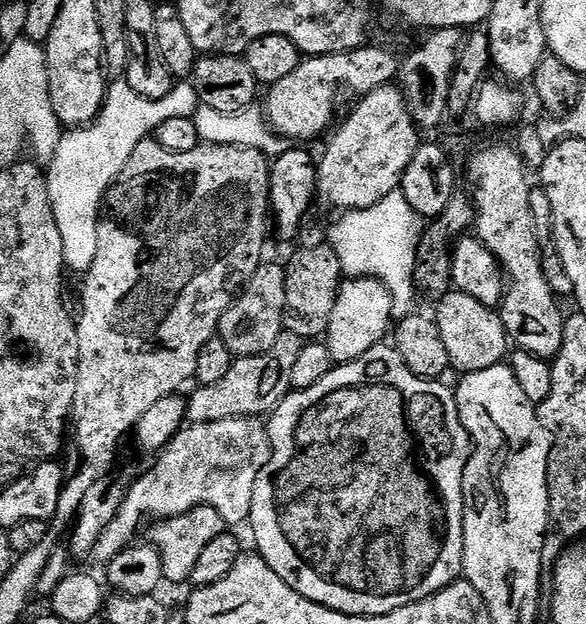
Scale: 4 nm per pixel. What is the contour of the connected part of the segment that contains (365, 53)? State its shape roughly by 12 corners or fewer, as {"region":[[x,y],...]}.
{"region":[[365,45],[305,58],[267,88],[268,127],[316,139],[401,60]]}

